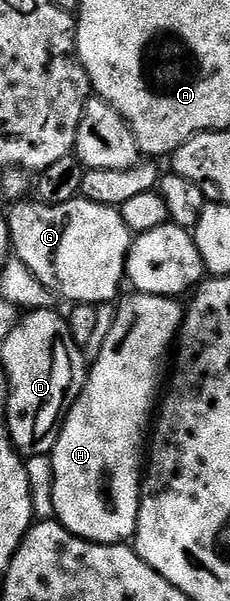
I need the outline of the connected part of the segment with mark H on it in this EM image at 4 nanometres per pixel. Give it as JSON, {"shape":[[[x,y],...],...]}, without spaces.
{"shape":[[[133,293],[124,303],[115,307],[116,319],[108,335],[99,343],[96,363],[91,363],[88,379],[78,400],[68,407],[64,427],[50,455],[54,464],[54,508],[56,518],[72,534],[87,542],[124,544],[136,533],[140,507],[141,470],[146,462],[146,439],[158,402],[156,389],[161,389],[160,369],[164,357],[169,357],[180,333],[185,307],[174,298],[159,298],[149,294]]]}

